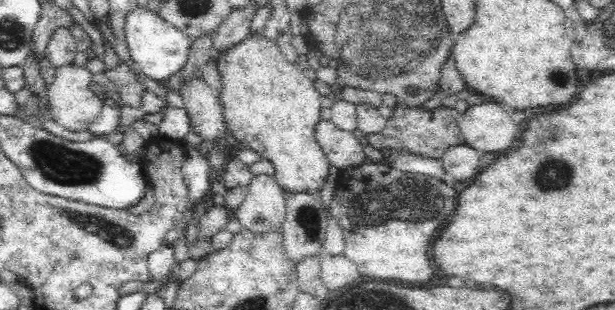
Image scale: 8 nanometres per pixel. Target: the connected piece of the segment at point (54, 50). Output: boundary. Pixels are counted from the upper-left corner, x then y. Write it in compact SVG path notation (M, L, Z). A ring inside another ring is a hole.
M57 27L55 31L51 32L44 59L53 68L57 69L72 65L77 51L78 44L74 39L72 29L69 27Z

